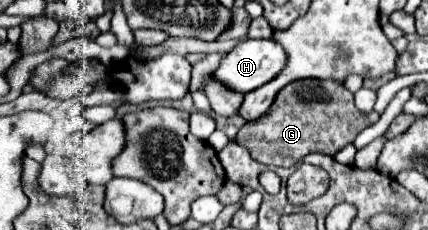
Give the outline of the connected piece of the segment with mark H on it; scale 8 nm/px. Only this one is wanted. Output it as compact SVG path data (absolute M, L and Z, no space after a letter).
M242 40L228 54L222 56L218 70L212 76L220 84L226 84L226 88L234 88L234 92L246 94L272 80L284 68L284 62L286 62L286 54L282 46L276 44L274 40Z

